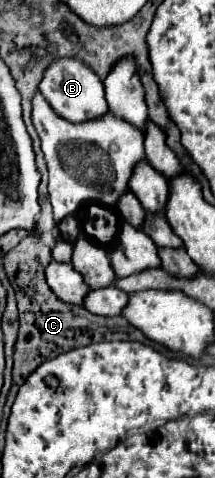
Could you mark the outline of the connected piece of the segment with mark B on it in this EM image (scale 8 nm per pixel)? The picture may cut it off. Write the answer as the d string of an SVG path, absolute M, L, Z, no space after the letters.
M57 59L49 65L49 69L43 75L43 81L39 83L41 95L45 95L47 103L53 107L57 115L63 119L69 119L69 123L85 123L89 119L97 119L107 113L107 101L103 83L99 77L79 59Z

